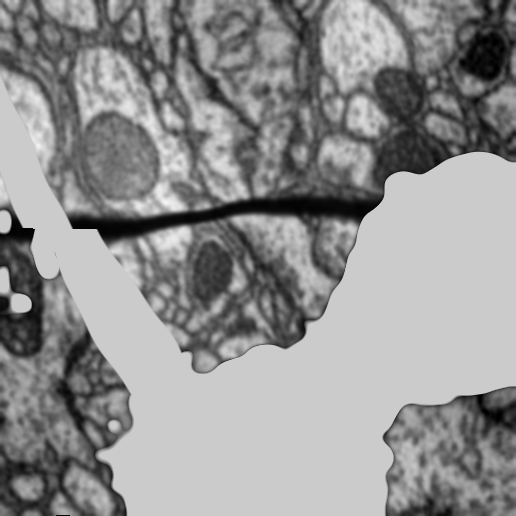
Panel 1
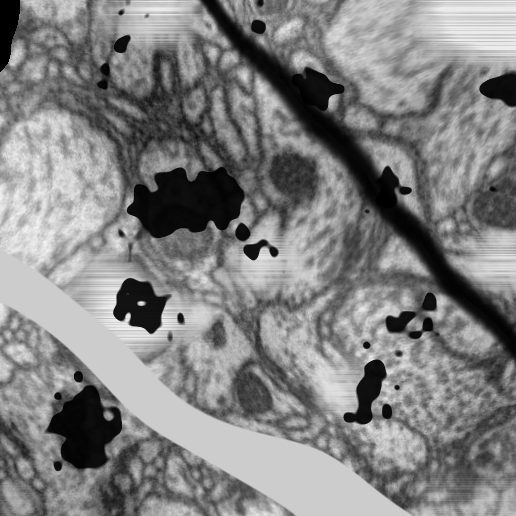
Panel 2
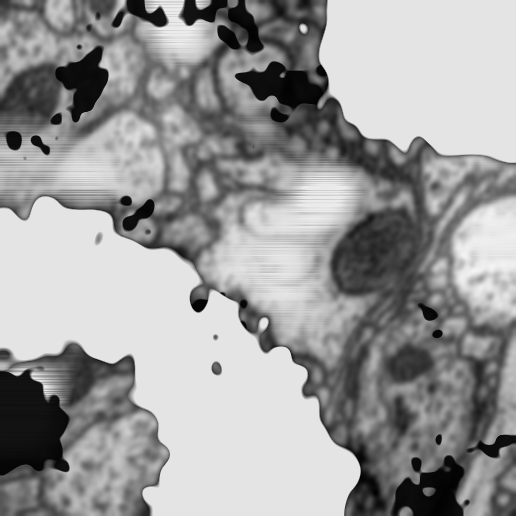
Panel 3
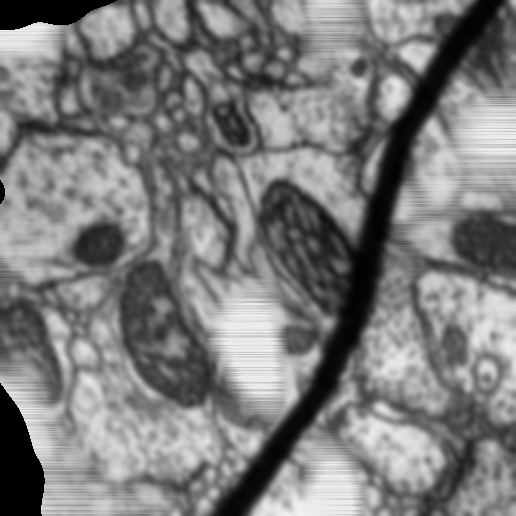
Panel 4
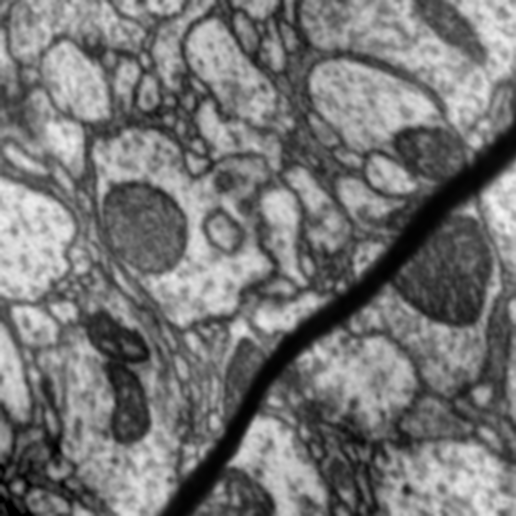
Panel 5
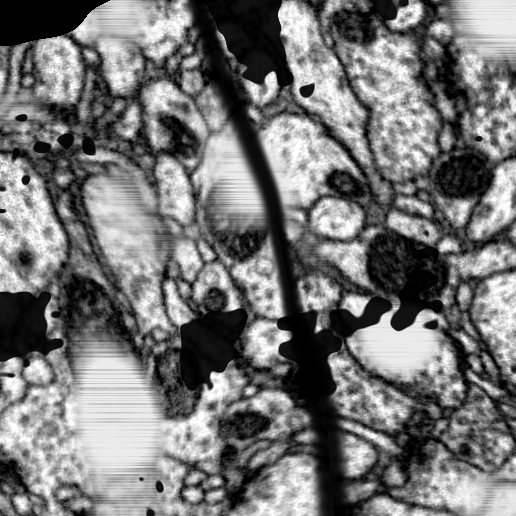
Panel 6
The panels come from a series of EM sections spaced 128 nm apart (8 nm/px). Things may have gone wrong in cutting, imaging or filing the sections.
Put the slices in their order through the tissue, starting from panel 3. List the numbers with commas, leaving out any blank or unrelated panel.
3, 5, 1, 2, 6, 4

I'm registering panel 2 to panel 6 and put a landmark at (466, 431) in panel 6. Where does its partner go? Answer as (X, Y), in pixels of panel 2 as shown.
(501, 440)

